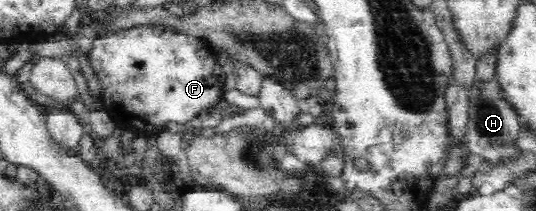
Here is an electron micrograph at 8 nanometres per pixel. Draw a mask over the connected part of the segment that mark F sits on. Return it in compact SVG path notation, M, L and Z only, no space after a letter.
M142 26L122 31L105 33L97 37L86 54L87 66L101 83L103 110L107 111L113 128L129 130L139 136L155 136L163 132L167 124L185 124L197 118L199 112L215 108L224 99L219 76L213 74L218 60L217 50L206 39L186 33L176 33L163 27Z

